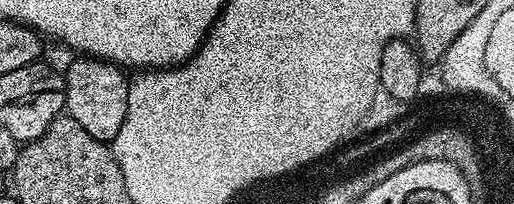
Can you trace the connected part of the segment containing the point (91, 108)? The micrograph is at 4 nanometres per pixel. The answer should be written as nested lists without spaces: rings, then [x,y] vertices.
[[[89,57],[75,59],[78,60],[64,71],[66,111],[73,119],[80,121],[80,126],[92,133],[96,141],[109,144],[116,133],[120,133],[120,125],[124,125],[124,113],[128,113],[130,79],[119,64]]]

